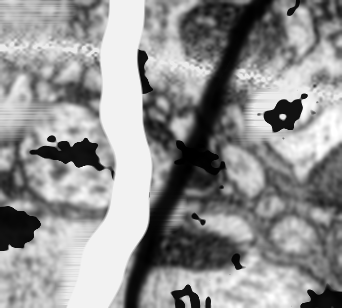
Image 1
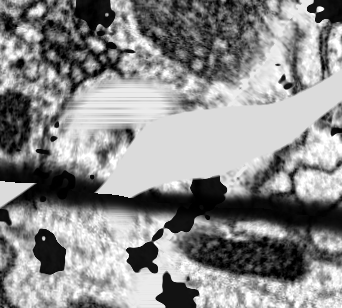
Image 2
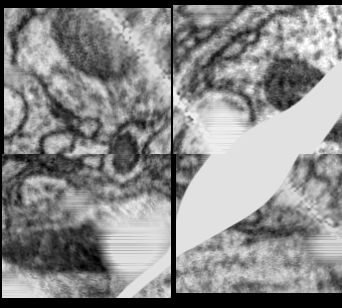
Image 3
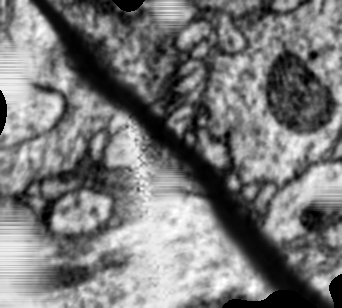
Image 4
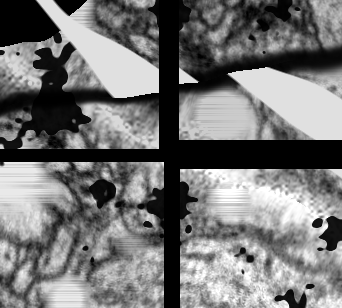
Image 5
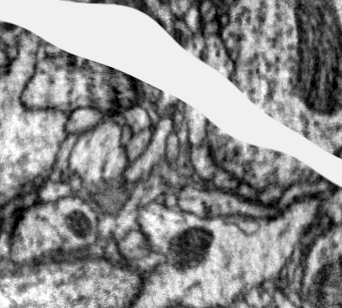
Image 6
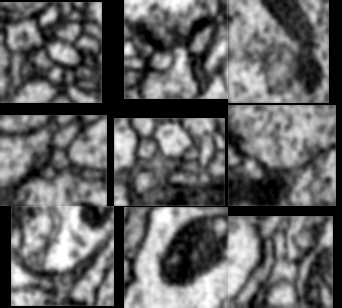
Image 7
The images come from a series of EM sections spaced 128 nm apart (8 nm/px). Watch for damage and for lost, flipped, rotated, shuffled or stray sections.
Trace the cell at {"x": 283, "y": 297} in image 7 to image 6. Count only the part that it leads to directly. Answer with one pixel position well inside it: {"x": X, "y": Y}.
{"x": 258, "y": 299}

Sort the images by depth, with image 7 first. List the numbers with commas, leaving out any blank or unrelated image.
7, 6, 5, 4, 3, 2, 1

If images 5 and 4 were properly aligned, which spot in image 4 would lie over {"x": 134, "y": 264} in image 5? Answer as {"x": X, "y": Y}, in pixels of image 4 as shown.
{"x": 198, "y": 225}

